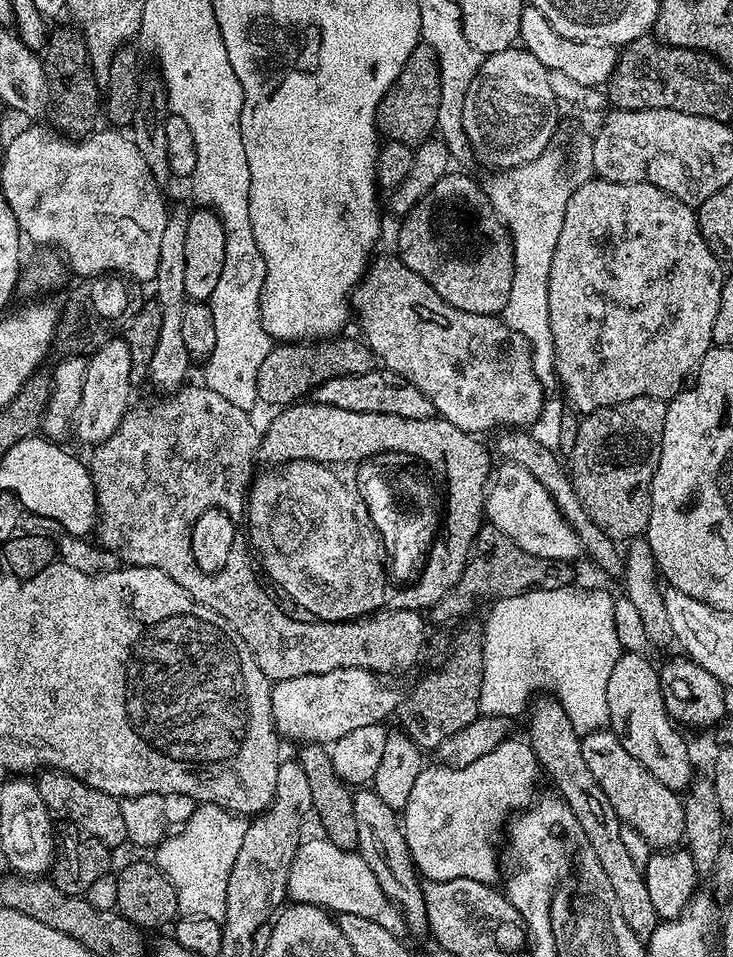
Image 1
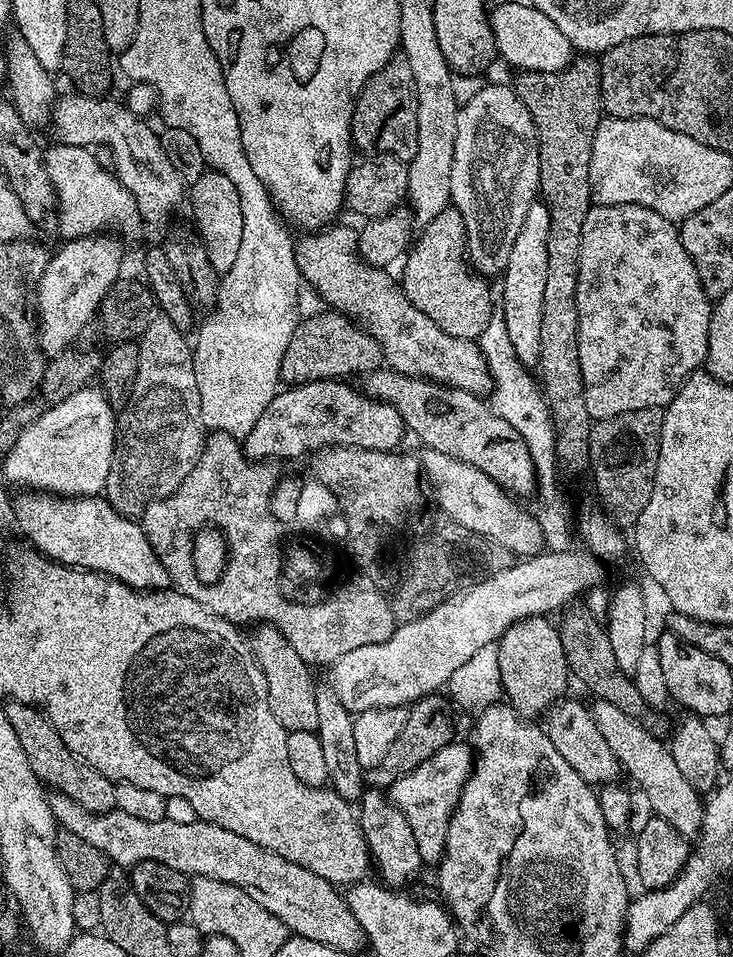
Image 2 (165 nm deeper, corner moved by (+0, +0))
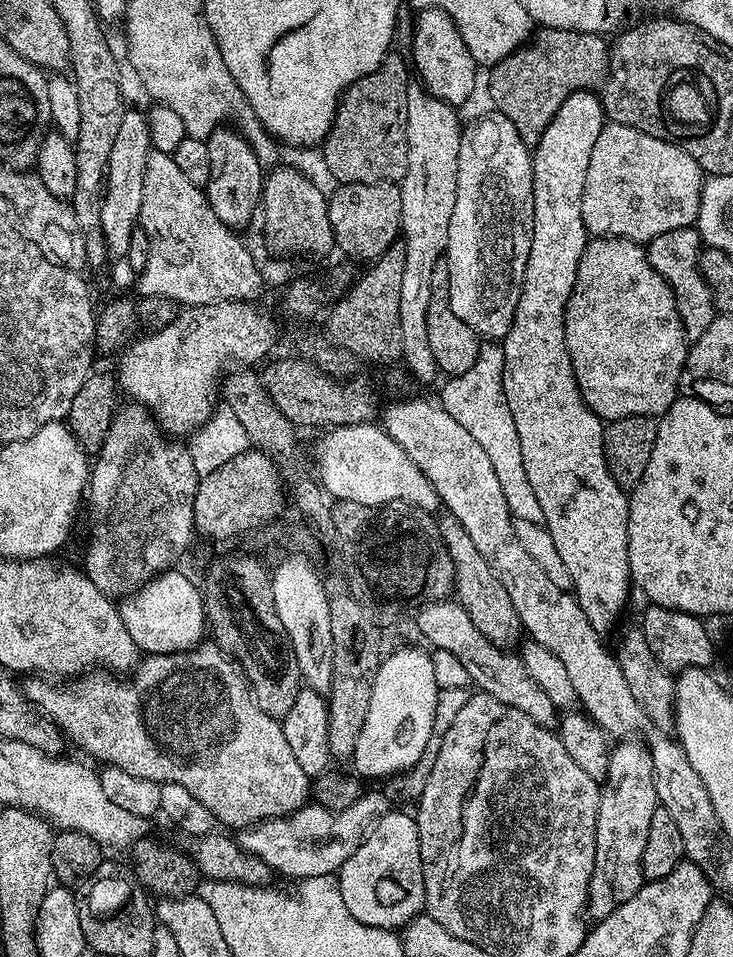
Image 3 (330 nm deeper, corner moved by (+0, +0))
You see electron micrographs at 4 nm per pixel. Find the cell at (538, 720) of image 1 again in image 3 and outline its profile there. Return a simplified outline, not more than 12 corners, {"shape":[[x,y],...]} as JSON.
{"shape":[[450,514],[438,523],[456,559],[455,599],[499,648],[522,627],[486,558]]}

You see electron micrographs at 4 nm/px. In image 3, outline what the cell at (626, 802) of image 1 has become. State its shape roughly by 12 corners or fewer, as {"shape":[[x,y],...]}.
{"shape":[[455,599],[425,604],[416,628],[469,681],[544,728],[558,709]]}

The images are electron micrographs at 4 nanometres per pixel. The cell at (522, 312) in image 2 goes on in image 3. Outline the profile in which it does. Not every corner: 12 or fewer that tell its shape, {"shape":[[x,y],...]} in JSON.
{"shape":[[558,106],[502,386],[543,525],[590,626],[634,585],[629,493],[586,406],[564,311],[606,117]]}

